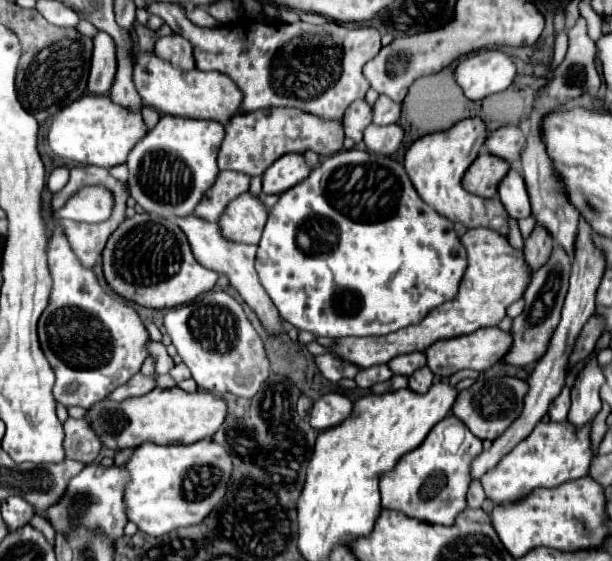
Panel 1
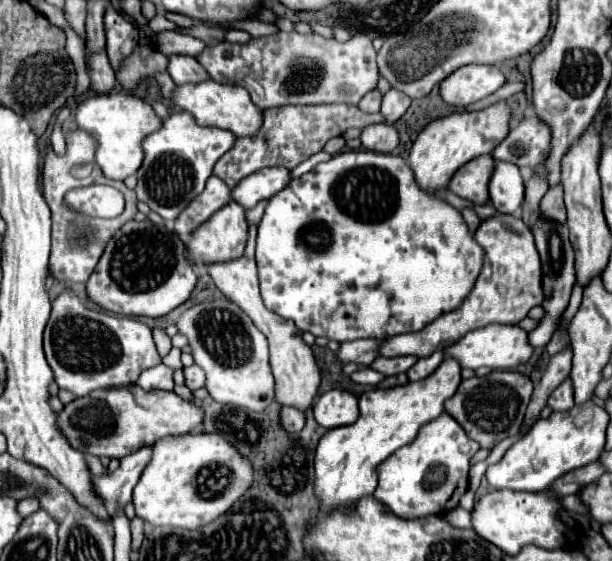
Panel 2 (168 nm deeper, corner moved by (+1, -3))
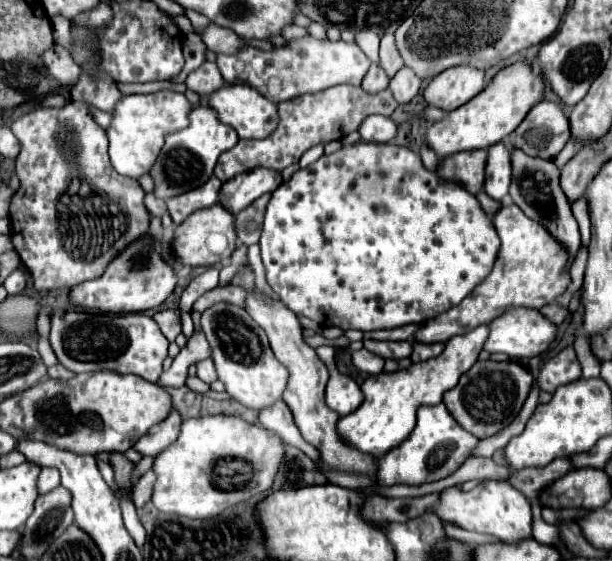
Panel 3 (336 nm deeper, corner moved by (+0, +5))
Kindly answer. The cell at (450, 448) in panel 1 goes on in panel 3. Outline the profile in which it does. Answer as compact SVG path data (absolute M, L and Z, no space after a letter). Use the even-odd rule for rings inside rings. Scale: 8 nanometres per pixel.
M443 403L435 407L421 407L417 411L415 431L407 437L407 441L403 441L399 447L391 449L385 457L379 459L377 483L383 487L393 487L393 485L421 485L445 479L467 461L477 443L479 439L461 429L461 425L451 417Z

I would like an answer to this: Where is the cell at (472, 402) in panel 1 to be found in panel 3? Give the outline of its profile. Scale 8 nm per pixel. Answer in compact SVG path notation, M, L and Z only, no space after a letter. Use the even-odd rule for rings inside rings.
M477 361L467 373L461 375L459 383L443 395L443 403L465 431L477 439L487 439L503 431L519 415L531 385L533 375L515 361Z

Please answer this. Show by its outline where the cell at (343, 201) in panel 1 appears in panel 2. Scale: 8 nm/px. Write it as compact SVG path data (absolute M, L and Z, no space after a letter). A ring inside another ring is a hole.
M344 151L332 157L326 163L316 165L312 171L304 173L300 179L292 179L280 193L276 193L264 211L264 217L258 225L258 237L256 237L256 263L258 263L258 273L260 273L260 291L264 305L278 313L284 319L292 319L298 329L312 333L314 337L326 337L334 341L356 341L356 339L384 339L384 337L394 337L400 333L410 333L410 331L420 331L428 323L432 323L436 317L442 313L454 311L462 305L466 295L472 291L484 263L484 249L476 243L474 235L470 233L462 213L452 207L446 201L440 201L438 197L430 195L428 191L420 189L414 171L410 165L398 157L398 155L386 155L386 153L376 153L376 151Z

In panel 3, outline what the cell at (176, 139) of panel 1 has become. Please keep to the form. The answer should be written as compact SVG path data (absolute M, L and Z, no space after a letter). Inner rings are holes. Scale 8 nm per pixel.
M197 105L191 109L189 113L189 127L169 133L165 137L165 145L155 161L155 165L151 167L149 175L153 177L155 183L155 197L157 199L171 199L177 197L181 193L187 193L191 189L197 189L199 185L203 185L207 179L213 177L213 167L219 159L219 155L227 149L231 149L235 143L239 141L237 133L223 125L215 111L209 109L207 105Z

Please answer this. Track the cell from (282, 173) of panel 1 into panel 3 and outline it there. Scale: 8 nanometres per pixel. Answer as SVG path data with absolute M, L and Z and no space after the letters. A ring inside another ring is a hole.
M253 169L249 173L235 175L221 187L221 203L237 215L241 209L249 207L263 193L273 193L281 183L281 173L275 169Z

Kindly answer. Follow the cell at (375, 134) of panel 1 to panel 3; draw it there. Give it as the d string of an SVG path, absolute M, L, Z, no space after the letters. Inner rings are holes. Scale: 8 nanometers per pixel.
M369 115L361 127L359 127L363 141L375 141L375 143L389 143L397 135L397 125L393 119L383 115Z

